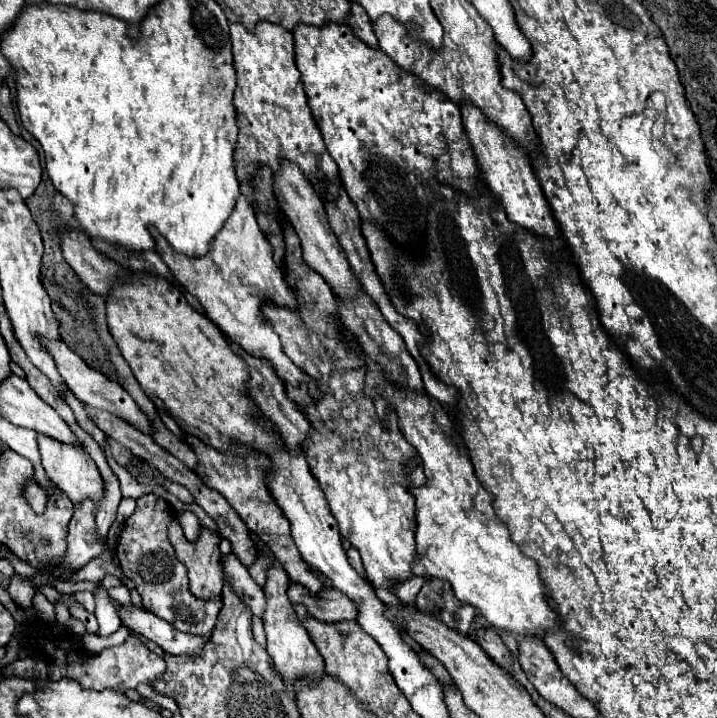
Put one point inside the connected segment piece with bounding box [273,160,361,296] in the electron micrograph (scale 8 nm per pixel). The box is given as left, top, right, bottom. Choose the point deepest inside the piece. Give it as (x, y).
(303, 207)

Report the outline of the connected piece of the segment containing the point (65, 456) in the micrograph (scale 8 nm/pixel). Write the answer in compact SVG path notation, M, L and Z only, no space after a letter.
M37 436L37 444L39 444L39 454L41 454L41 464L47 472L47 476L71 498L73 504L81 502L83 498L93 498L95 502L97 500L101 502L103 480L101 480L101 474L95 466L95 462L83 448L63 444L59 440L51 440L49 436Z

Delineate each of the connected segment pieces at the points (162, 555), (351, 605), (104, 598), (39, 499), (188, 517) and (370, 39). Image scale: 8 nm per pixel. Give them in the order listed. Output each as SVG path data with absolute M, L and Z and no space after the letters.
M145 494L137 498L137 510L125 520L121 528L115 546L115 556L119 558L123 574L137 586L137 592L141 594L143 600L143 608L163 618L181 632L209 638L217 614L223 606L222 598L217 596L201 600L189 592L187 568L177 560L175 550L167 538L167 524L171 522L173 516L175 516L173 508L163 498L157 498L155 494Z
M293 584L287 594L293 604L303 604L309 614L321 622L353 620L359 614L357 604L335 588L323 588L323 594L311 594L301 584Z
M97 582L97 588L93 590L93 594L95 594L95 618L99 622L99 634L109 636L119 630L121 620L119 620L117 610L101 582Z
M29 482L25 486L25 498L29 500L31 508L35 512L43 512L45 510L45 504L47 504L47 498L45 498L45 492L35 484L35 482Z
M183 512L183 514L179 514L179 522L181 522L181 528L183 528L187 540L197 540L199 528L201 528L197 516L193 516L191 512Z
M351 2L351 14L349 14L347 22L349 22L349 26L353 28L353 32L355 32L357 38L361 38L361 40L367 42L369 46L377 48L377 38L375 38L375 34L373 34L371 20L369 20L367 12L363 12L363 8L359 8L357 4Z

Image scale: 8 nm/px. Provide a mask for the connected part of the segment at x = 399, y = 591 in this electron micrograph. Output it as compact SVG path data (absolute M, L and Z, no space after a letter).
M412 576L400 585L394 586L392 593L405 604L414 604L421 586L423 586L427 580L429 580L429 577Z

